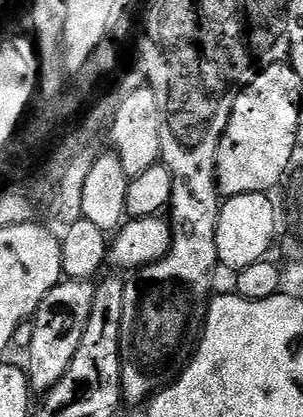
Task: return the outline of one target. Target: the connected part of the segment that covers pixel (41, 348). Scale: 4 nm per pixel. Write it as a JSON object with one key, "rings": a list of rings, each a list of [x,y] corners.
{"rings":[[[61,281],[53,289],[49,289],[45,301],[41,301],[41,305],[35,310],[30,324],[31,340],[27,343],[25,370],[36,392],[50,391],[65,377],[69,365],[73,365],[73,357],[77,357],[77,349],[81,349],[81,337],[85,337],[85,329],[89,329],[89,313],[93,313],[95,289],[96,284],[91,281]]]}

